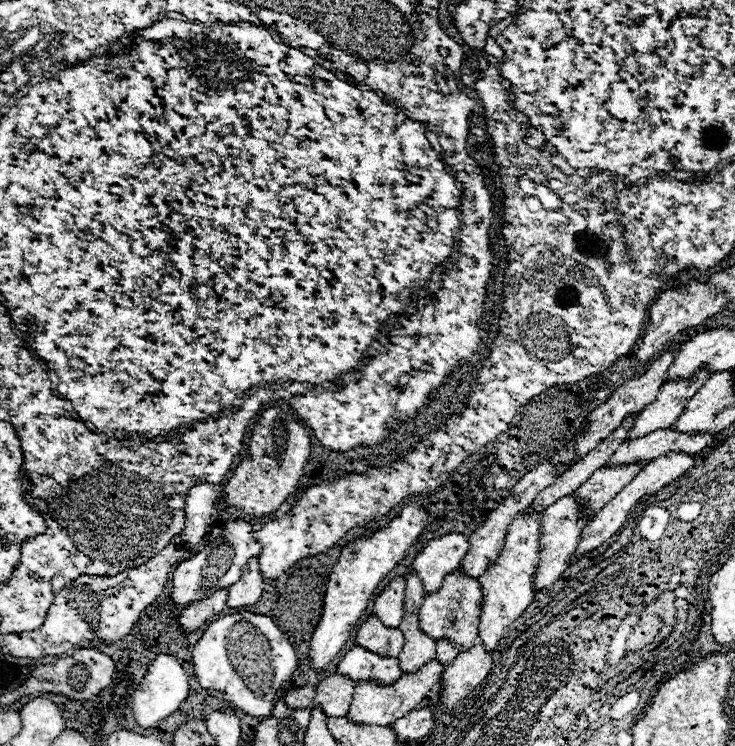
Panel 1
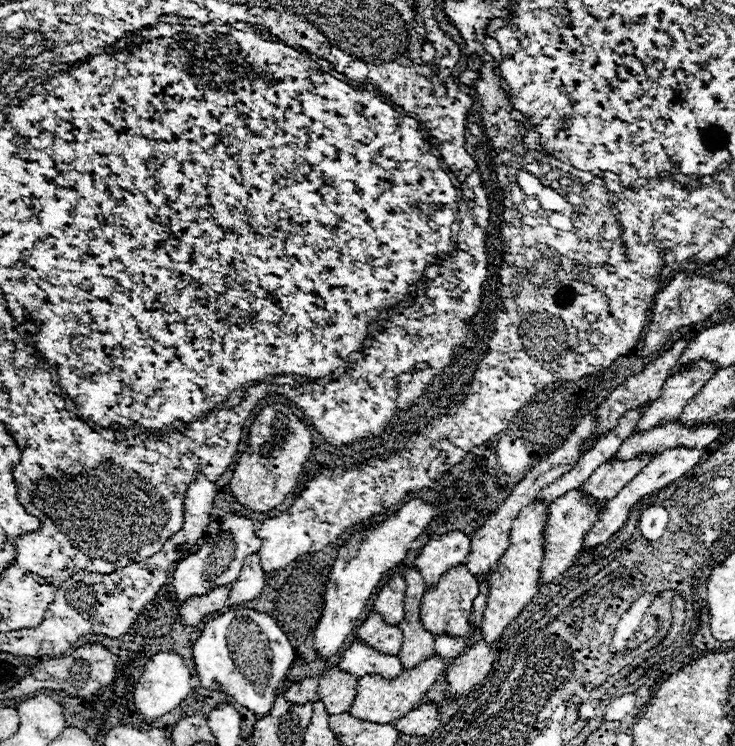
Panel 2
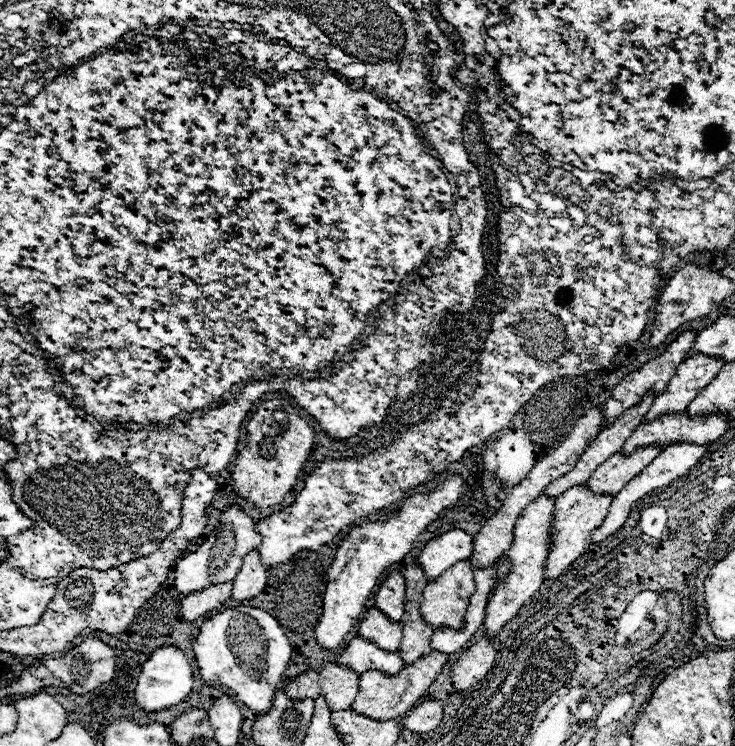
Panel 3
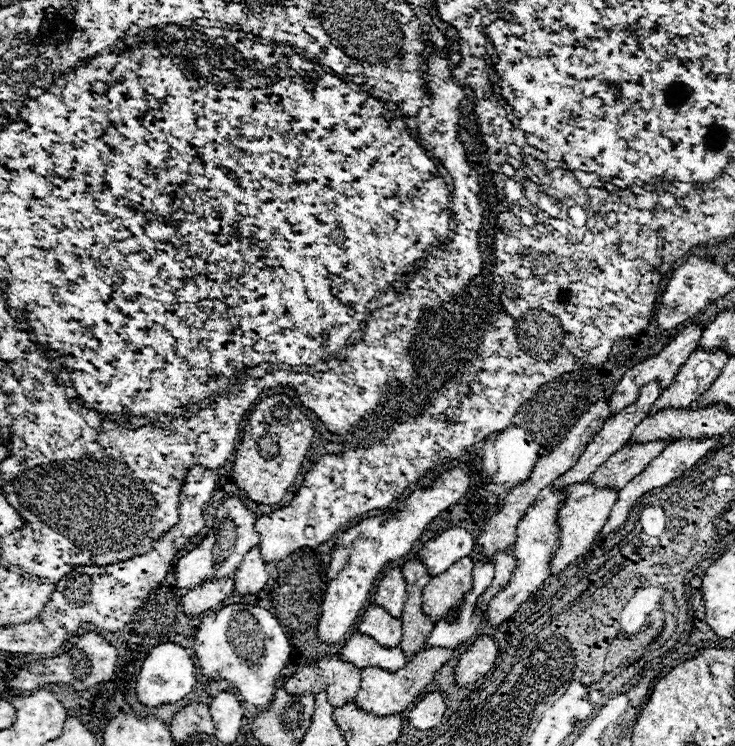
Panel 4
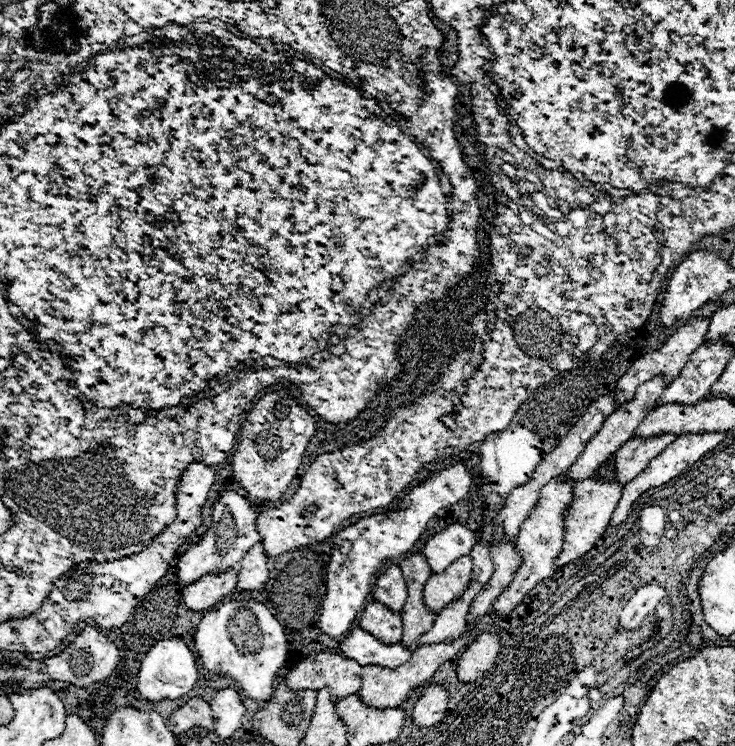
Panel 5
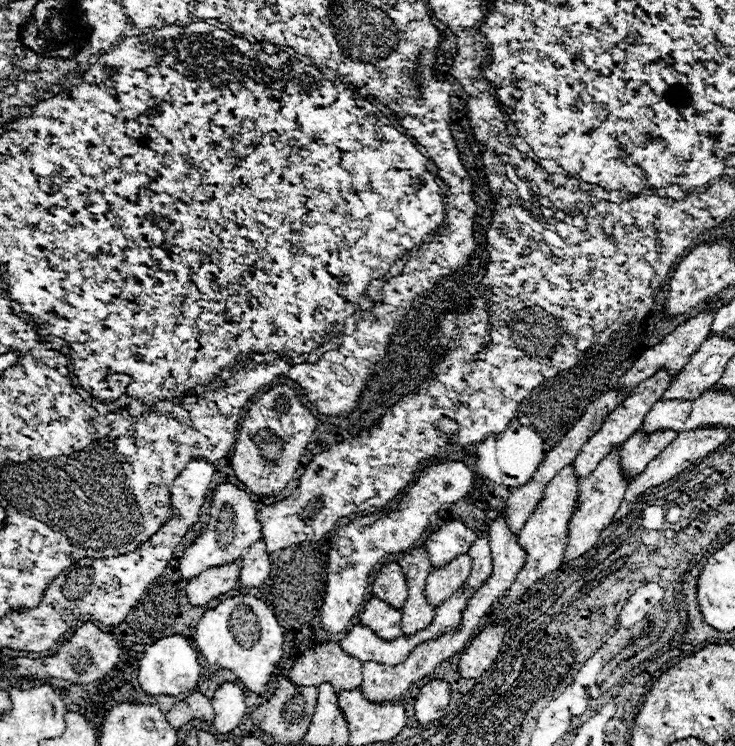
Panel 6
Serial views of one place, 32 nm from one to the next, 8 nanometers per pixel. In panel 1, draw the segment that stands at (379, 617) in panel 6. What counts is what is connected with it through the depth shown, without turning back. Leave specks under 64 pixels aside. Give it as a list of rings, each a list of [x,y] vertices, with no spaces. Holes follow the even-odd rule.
[[[370,614],[368,620],[358,628],[356,642],[380,656],[398,658],[402,644],[404,644],[404,636],[398,628],[386,628],[378,620],[378,616]]]

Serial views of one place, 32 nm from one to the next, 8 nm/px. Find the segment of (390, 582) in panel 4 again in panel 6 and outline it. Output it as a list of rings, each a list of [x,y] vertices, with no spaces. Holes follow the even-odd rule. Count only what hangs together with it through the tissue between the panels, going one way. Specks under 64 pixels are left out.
[[[388,562],[376,572],[376,578],[372,580],[372,594],[394,608],[402,608],[408,596],[408,586],[402,568],[396,562]]]

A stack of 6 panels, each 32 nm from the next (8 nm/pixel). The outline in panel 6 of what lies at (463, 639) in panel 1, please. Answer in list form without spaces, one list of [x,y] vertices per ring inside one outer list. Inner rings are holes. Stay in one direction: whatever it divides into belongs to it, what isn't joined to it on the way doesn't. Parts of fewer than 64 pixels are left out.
[[[468,554],[456,556],[444,568],[432,568],[426,584],[426,598],[432,606],[438,606],[442,600],[450,598],[456,588],[460,588],[472,570],[472,558]]]

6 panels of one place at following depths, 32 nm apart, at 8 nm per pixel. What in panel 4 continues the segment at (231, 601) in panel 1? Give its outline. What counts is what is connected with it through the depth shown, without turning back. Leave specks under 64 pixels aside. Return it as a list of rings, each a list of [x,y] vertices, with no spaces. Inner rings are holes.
[[[254,546],[244,556],[244,560],[240,564],[240,570],[236,572],[234,594],[244,596],[244,594],[260,592],[264,588],[266,580],[268,580],[268,572],[266,572],[266,564],[264,564],[262,554],[260,554],[260,546]]]

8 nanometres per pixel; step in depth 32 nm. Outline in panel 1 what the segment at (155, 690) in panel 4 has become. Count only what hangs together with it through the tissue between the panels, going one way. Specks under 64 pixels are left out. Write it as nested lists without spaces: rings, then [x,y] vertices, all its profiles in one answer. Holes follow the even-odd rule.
[[[158,654],[150,664],[148,664],[148,672],[146,676],[140,680],[138,688],[134,690],[134,718],[136,724],[144,730],[156,728],[156,724],[170,716],[174,710],[180,708],[180,704],[188,698],[190,692],[190,684],[188,684],[188,674],[184,670],[184,666],[178,662],[176,656],[168,656],[168,654]]]

